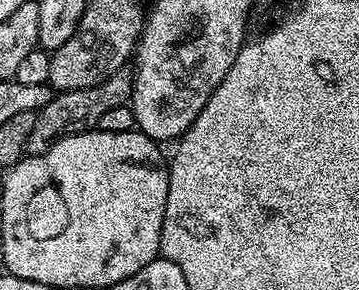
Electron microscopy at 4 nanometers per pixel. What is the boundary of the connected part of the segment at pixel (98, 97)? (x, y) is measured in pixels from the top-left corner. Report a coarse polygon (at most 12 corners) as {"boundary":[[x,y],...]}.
{"boundary":[[133,70],[78,91],[57,92],[35,112],[27,152],[93,132],[131,102]]}

